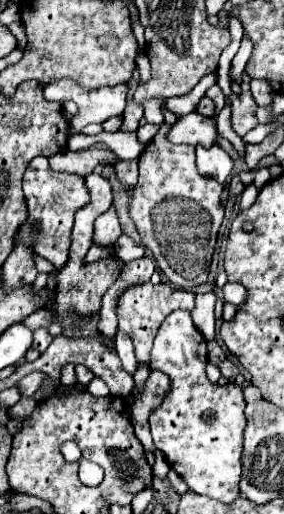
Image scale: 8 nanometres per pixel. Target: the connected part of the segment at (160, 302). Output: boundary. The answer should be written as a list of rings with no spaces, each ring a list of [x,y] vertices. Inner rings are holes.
[[[144,283],[144,285],[134,285],[132,289],[128,289],[118,303],[118,329],[126,335],[130,335],[132,343],[134,343],[134,353],[138,363],[150,365],[150,349],[152,349],[152,341],[156,337],[158,327],[162,325],[164,317],[168,317],[172,311],[176,309],[186,309],[192,311],[196,305],[196,295],[192,291],[180,291],[170,287],[168,283],[160,283],[160,285],[152,285],[152,283]]]

